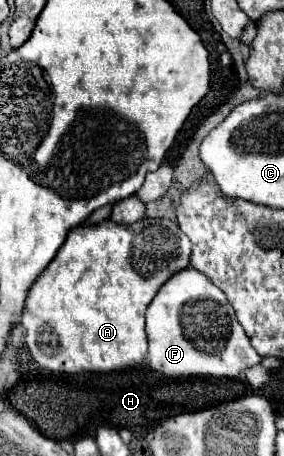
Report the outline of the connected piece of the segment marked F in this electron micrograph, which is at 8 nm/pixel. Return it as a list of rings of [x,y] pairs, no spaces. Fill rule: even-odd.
[[[193,267],[177,271],[161,285],[161,289],[157,291],[157,295],[146,309],[145,318],[149,345],[148,365],[153,371],[165,377],[191,377],[191,375],[241,377],[245,367],[261,363],[261,355],[251,347],[225,293]],[[197,313],[209,325],[209,331],[205,329],[203,323],[199,323],[199,327],[193,325],[193,321],[197,321],[193,319],[197,317]]]

